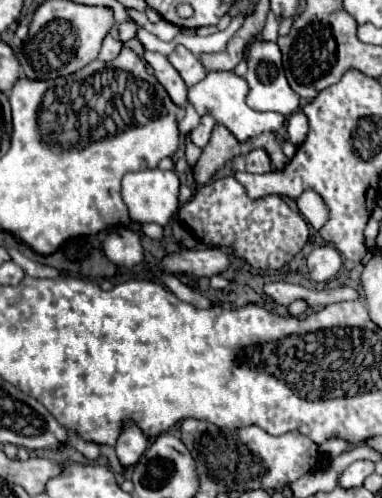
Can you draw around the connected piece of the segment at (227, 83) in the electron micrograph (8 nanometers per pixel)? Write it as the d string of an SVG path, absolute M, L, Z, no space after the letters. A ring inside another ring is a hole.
M209 72L205 80L189 88L189 102L195 106L199 116L211 114L217 120L217 124L223 124L239 142L247 142L249 138L255 138L263 132L277 134L285 124L285 116L275 112L255 112L245 102L247 94L247 82L235 76L233 72Z

